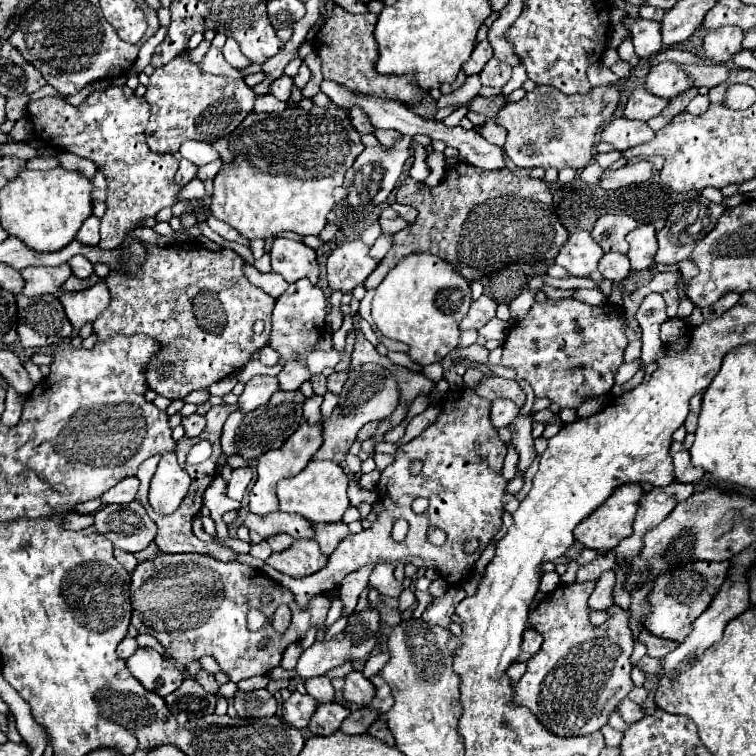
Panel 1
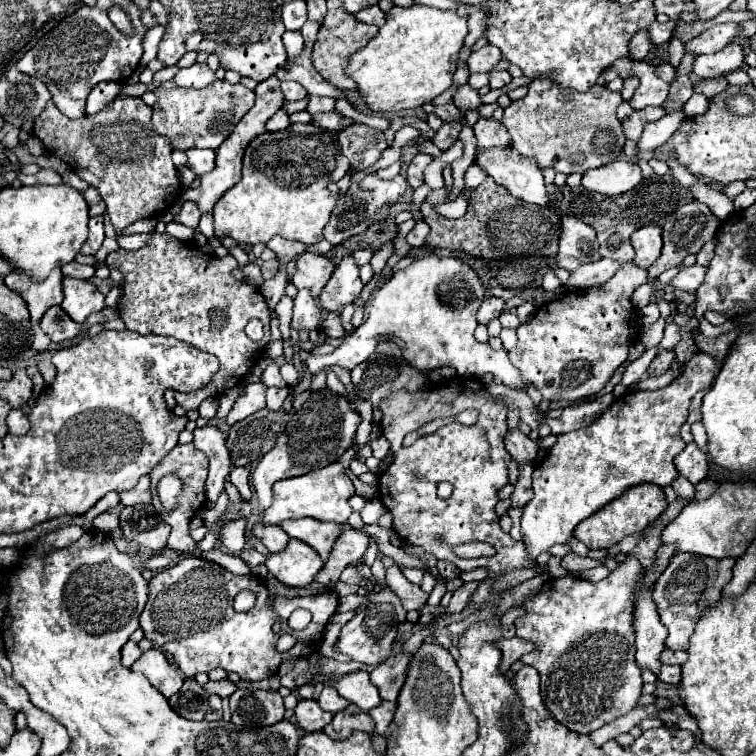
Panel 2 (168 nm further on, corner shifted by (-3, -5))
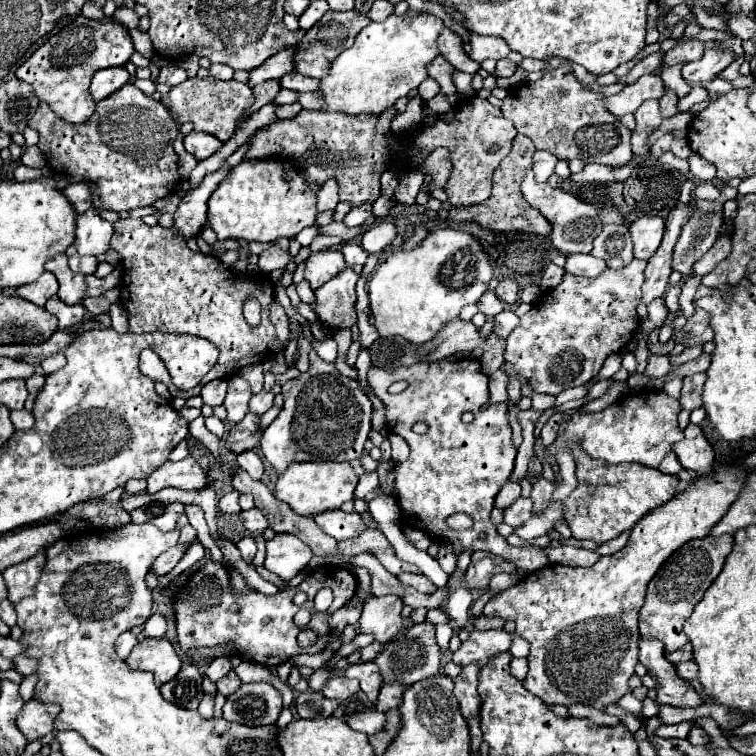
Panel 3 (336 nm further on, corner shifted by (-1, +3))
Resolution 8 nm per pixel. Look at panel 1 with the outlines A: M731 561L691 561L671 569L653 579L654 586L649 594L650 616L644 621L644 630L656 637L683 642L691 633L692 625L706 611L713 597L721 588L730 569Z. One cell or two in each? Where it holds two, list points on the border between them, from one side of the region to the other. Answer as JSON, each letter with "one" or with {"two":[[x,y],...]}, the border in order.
{"A":"one"}

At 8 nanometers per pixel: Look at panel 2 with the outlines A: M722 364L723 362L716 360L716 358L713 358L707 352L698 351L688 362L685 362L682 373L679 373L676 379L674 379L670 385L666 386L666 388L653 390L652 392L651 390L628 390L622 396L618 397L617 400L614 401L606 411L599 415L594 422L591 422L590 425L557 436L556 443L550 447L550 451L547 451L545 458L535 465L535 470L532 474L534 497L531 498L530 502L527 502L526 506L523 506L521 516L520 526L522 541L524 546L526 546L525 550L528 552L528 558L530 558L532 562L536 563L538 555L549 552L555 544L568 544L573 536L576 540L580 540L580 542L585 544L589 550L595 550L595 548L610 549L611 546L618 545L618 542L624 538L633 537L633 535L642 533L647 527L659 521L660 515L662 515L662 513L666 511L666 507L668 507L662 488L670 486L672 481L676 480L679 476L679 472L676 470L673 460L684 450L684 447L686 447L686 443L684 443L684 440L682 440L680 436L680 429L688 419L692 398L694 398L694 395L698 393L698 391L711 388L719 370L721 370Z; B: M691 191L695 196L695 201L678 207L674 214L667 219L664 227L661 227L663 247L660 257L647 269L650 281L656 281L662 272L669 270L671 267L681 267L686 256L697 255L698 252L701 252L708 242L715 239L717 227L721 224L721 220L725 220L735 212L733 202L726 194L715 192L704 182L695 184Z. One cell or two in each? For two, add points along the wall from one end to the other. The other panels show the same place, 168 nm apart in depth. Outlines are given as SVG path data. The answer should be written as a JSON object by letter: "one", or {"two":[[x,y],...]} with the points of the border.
{"A":{"two":[[662,487],[650,483],[632,485],[620,496],[586,517],[573,530],[573,535]]},"B":{"two":[[695,201],[701,201],[720,221]]}}

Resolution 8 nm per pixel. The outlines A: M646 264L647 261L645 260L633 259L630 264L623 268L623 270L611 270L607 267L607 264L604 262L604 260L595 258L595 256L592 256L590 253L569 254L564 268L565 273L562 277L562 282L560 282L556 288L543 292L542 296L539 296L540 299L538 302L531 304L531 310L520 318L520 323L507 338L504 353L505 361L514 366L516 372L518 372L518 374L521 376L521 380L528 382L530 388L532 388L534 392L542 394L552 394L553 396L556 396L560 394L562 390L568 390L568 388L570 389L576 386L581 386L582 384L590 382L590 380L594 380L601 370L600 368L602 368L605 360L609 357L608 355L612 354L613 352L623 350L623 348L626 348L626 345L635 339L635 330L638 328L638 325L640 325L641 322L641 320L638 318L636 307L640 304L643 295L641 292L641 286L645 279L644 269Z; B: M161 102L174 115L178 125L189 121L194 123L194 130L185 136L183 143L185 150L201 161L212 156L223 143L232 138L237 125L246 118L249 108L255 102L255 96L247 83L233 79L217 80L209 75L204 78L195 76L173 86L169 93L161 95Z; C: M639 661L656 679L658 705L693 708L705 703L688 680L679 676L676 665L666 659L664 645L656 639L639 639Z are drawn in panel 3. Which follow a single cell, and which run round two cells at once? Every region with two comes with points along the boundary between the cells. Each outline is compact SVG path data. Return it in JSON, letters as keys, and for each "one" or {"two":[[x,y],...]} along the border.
{"A":{"two":[[606,266],[593,277],[565,273]]},"B":{"two":[[194,130],[211,133],[223,142]]},"C":"one"}

